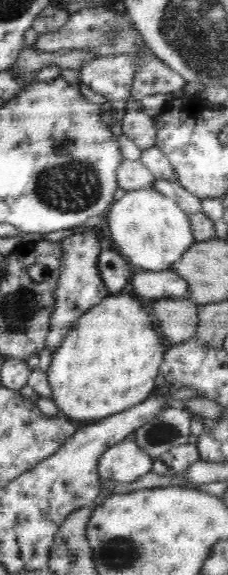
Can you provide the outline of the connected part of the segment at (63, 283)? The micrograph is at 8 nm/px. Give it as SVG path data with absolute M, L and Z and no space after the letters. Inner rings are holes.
M95 232L75 233L61 239L61 247L63 250L63 257L57 282L57 289L55 290L55 309L51 314L50 328L46 336L45 345L49 350L54 352L57 350L66 333L69 333L72 323L79 319L83 313L89 311L91 307L99 305L110 291L105 286L101 274L97 267L99 261L99 253L107 247L101 246L101 240Z

